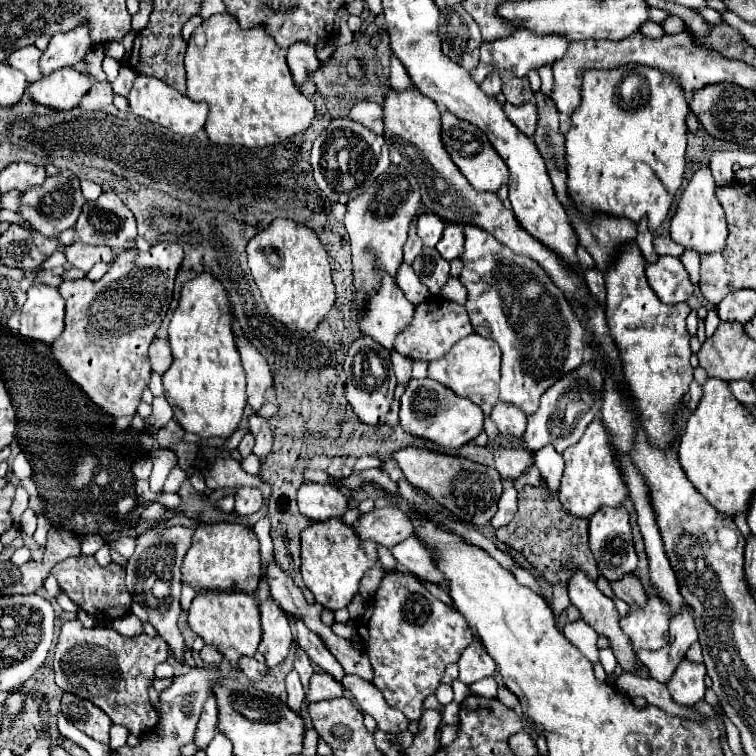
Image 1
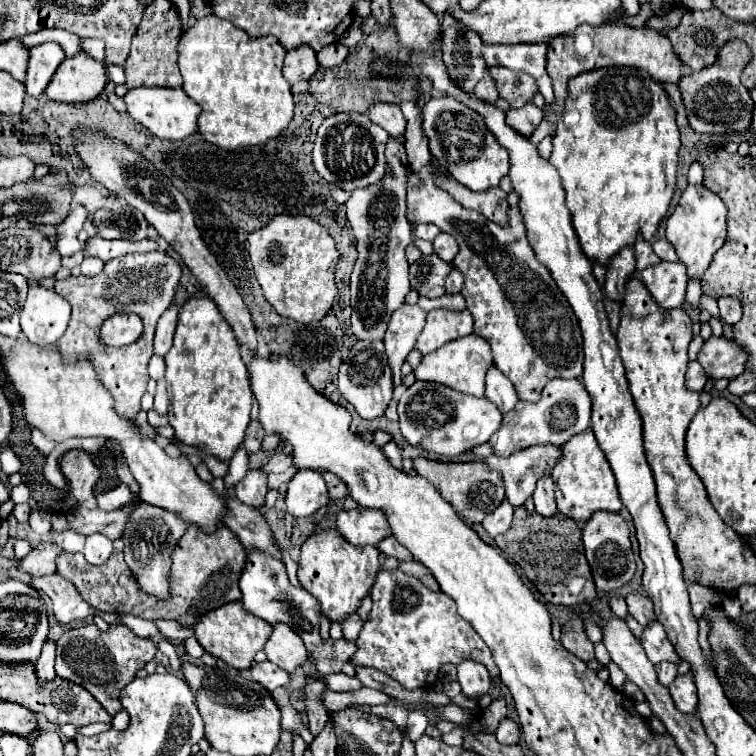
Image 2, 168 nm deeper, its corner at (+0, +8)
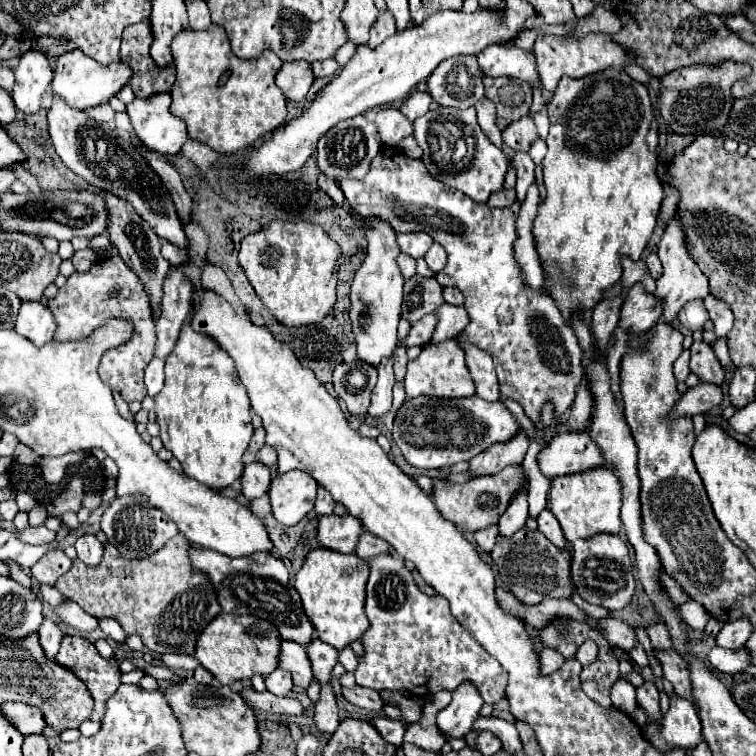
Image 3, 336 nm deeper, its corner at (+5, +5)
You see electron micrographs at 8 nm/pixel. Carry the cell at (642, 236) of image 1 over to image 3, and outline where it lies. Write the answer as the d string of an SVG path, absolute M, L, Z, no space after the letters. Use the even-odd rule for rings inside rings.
M623 257L621 265L623 265L623 275L621 275L619 283L623 289L633 287L635 283L641 283L647 293L655 291L655 279L651 279L651 275L645 267L645 261L631 261L631 259Z

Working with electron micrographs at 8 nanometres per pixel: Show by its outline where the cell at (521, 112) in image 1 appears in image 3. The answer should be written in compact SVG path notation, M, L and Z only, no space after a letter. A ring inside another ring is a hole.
M523 117L515 123L511 123L503 131L503 143L511 147L513 151L529 151L531 143L537 139L537 129L531 117Z

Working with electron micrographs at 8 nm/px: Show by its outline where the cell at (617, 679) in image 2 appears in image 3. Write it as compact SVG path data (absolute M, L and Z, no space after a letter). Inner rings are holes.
M619 679L615 683L615 687L611 689L611 701L613 701L613 707L631 715L637 707L637 699L635 699L635 685L631 685L629 681L625 679Z

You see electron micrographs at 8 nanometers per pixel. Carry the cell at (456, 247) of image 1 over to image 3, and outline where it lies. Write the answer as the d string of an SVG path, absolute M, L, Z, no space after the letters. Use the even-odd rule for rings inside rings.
M433 243L431 249L425 255L425 261L427 261L427 265L429 265L429 269L433 273L439 273L445 267L445 263L447 263L447 253L443 251L443 247L439 247L437 243Z

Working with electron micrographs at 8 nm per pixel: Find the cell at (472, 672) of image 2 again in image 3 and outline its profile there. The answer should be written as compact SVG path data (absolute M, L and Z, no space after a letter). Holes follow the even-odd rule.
M461 683L453 693L453 701L437 713L437 729L445 737L465 737L473 729L473 721L479 717L483 699L471 683Z

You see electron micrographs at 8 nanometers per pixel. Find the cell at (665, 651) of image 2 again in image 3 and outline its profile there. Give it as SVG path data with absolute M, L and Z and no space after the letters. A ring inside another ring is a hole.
M663 651L663 653L657 653L657 659L659 659L661 665L663 665L663 677L665 677L667 681L671 681L675 693L695 705L687 661L685 661L677 651Z

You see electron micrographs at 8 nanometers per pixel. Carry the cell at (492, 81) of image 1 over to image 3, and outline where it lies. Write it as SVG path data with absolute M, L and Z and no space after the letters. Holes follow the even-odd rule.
M481 99L477 105L477 121L479 121L479 127L483 129L483 133L491 139L491 143L499 149L503 149L503 141L501 141L501 131L499 127L495 125L495 105L489 101L489 99Z

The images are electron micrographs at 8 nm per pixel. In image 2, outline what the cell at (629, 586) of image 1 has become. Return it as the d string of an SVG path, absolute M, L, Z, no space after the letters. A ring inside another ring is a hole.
M628 594L628 596L626 596L626 604L628 604L628 612L630 612L642 626L646 626L648 622L656 620L654 610L652 610L652 600L650 600L648 596Z

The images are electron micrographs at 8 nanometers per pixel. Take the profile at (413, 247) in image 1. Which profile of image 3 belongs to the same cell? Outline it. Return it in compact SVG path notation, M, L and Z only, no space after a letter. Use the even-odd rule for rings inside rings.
M399 255L397 257L397 265L399 265L399 271L405 279L411 279L415 275L415 259L411 259L409 255Z

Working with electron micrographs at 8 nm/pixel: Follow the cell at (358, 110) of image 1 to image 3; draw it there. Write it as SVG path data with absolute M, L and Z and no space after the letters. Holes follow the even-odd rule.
M381 109L377 111L375 125L383 143L397 145L401 139L413 133L413 123L399 109Z

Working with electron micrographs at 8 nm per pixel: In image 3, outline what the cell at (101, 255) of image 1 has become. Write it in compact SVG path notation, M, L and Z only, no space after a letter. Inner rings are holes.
M167 241L163 243L161 253L163 253L163 257L165 257L171 265L183 265L183 263L187 263L187 259L189 259L189 255L187 255L185 249L179 249L179 247L175 247L173 243L167 243Z

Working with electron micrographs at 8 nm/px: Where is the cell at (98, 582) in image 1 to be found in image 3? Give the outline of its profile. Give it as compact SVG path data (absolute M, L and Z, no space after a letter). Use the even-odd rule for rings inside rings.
M177 533L173 539L169 539L153 555L147 555L143 559L127 559L115 549L115 545L105 543L103 559L101 559L99 565L89 567L89 565L81 563L79 559L75 559L73 567L67 571L67 575L59 577L59 583L55 587L65 597L73 599L85 613L89 613L97 619L111 617L111 619L119 621L125 635L137 633L141 637L143 645L153 653L159 653L159 655L165 655L165 653L193 655L197 637L221 613L221 607L217 603L213 587L209 585L209 579L203 573L191 571L191 567L189 567L191 561L189 561L189 555L187 555L189 545L191 543L181 533Z

